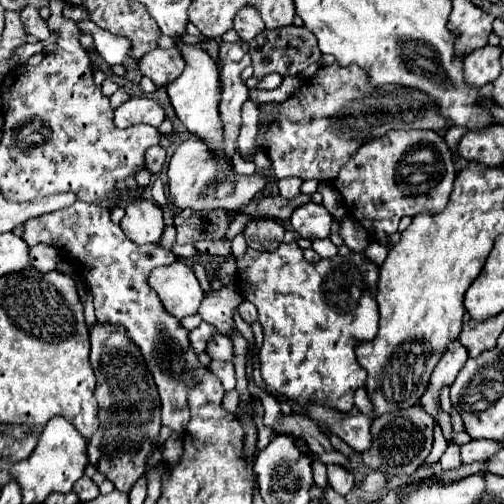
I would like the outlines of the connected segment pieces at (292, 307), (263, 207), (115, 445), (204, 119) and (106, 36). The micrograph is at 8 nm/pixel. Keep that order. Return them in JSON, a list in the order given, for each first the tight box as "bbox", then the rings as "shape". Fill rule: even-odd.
[{"bbox":[237,242,379,410],"shape":[[[295,242],[281,244],[273,252],[247,248],[245,256],[237,260],[237,266],[237,286],[245,300],[257,306],[259,322],[263,326],[263,346],[259,350],[263,380],[299,404],[319,402],[325,406],[349,406],[351,410],[355,390],[363,388],[367,380],[367,372],[359,366],[353,350],[359,342],[373,340],[377,334],[379,310],[375,288],[379,280],[379,266],[361,252],[351,252],[349,256],[337,254],[333,258],[319,260],[317,264],[309,264]]]},{"bbox":[229,196,311,220],"shape":[[[267,196],[259,202],[249,202],[247,206],[243,206],[241,210],[235,210],[235,212],[229,212],[231,216],[235,214],[247,214],[247,216],[267,216],[267,218],[277,218],[277,220],[287,220],[291,216],[291,212],[309,202],[311,196],[297,196],[293,200],[285,200],[281,196]]]},{"bbox":[89,324,161,492],"shape":[[[93,324],[91,334],[91,366],[97,376],[95,398],[99,402],[99,428],[89,440],[89,462],[97,464],[119,492],[129,492],[145,474],[145,458],[157,446],[161,428],[161,402],[153,376],[145,364],[141,350],[129,340],[125,328],[113,324]]]},{"bbox":[167,40,223,156],"shape":[[[177,40],[177,48],[183,52],[187,68],[185,72],[175,80],[167,84],[167,94],[171,100],[171,106],[175,108],[177,118],[183,122],[183,126],[201,138],[217,156],[223,154],[221,142],[223,142],[223,128],[221,128],[221,116],[219,116],[219,100],[221,100],[221,82],[215,62],[209,58],[207,52],[199,48],[199,44],[183,44]]]},{"bbox":[77,20,129,64],"shape":[[[83,20],[77,24],[81,32],[91,34],[95,48],[99,52],[99,56],[107,62],[107,64],[121,64],[125,60],[125,56],[129,54],[129,42],[125,38],[113,36],[109,30],[97,28],[97,24],[93,24],[91,20]]]}]

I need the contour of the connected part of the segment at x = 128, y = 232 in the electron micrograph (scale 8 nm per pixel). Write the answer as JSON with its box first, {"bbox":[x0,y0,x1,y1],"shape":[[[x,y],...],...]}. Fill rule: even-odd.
{"bbox":[121,198,163,244],"shape":[[[141,198],[125,202],[125,216],[121,220],[121,230],[135,244],[155,244],[163,234],[163,212],[157,202]]]}

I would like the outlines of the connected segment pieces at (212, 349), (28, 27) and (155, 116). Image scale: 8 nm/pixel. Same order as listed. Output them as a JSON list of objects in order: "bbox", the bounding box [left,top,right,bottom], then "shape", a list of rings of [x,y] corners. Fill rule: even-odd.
[{"bbox":[205,334,233,360],"shape":[[[215,334],[207,346],[205,346],[205,354],[211,358],[211,360],[233,360],[233,344],[227,336],[223,334]]]},{"bbox":[21,4,49,42],"shape":[[[27,4],[23,10],[21,10],[21,22],[25,26],[25,32],[35,36],[37,40],[45,42],[49,38],[49,28],[47,28],[47,22],[39,16],[39,8]]]},{"bbox":[115,96,165,128],"shape":[[[133,96],[115,110],[115,126],[117,128],[129,128],[135,124],[149,124],[149,126],[157,128],[163,120],[165,120],[163,108],[151,98]]]}]

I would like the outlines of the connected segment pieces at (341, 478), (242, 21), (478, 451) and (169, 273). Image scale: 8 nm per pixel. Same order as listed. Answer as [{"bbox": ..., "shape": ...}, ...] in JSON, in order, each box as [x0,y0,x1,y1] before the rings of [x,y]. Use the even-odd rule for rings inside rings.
[{"bbox":[327,464,355,496],"shape":[[[329,464],[327,466],[327,476],[329,476],[329,486],[337,492],[337,494],[341,494],[341,496],[345,496],[349,490],[353,490],[353,486],[355,486],[355,476],[347,470],[347,468],[343,468],[343,466],[337,466],[337,464]]]},{"bbox":[235,6,265,42],"shape":[[[253,6],[239,8],[239,12],[235,16],[235,30],[237,30],[237,34],[241,36],[243,42],[253,40],[257,34],[261,34],[265,30],[261,14],[255,12]]]},{"bbox":[461,440,497,464],"shape":[[[471,440],[461,446],[461,462],[471,464],[477,460],[487,460],[497,452],[497,444],[493,440]]]},{"bbox":[147,262,203,320],"shape":[[[173,262],[169,266],[155,268],[149,274],[147,282],[155,290],[165,312],[175,316],[177,320],[195,314],[203,300],[199,280],[195,278],[193,270],[183,262]]]}]

